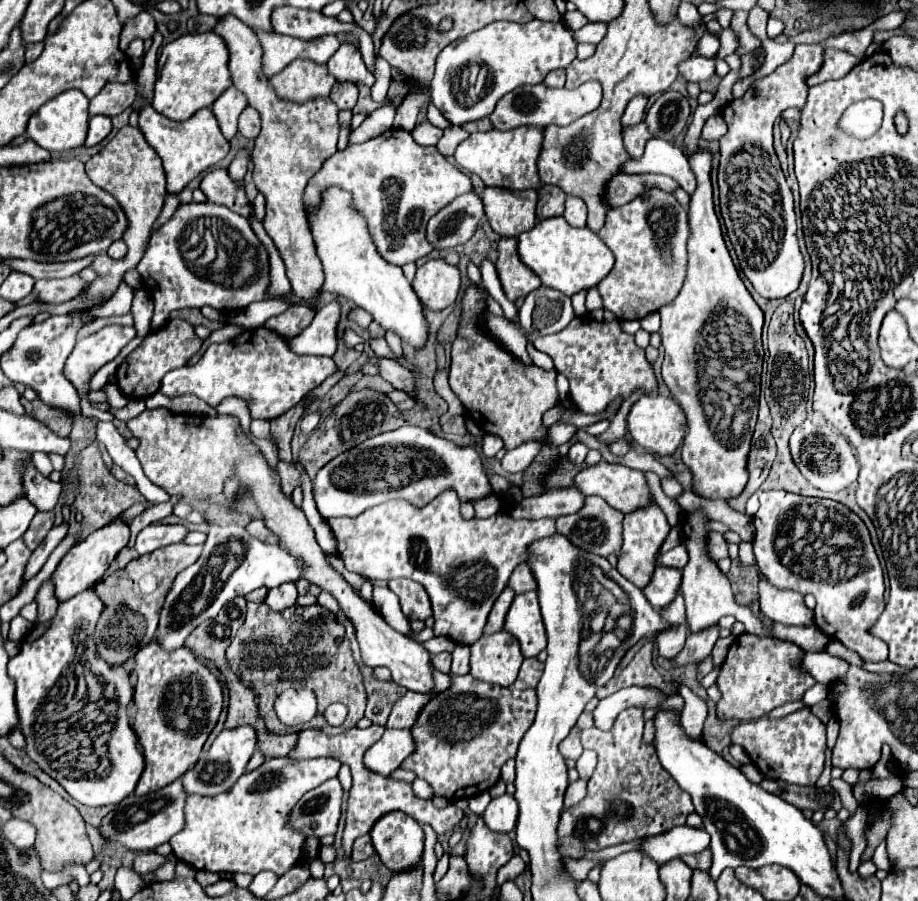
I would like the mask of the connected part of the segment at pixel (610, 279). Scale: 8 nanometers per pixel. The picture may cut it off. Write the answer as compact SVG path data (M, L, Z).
M649 188L647 194L637 196L625 206L609 208L605 226L599 230L599 238L615 256L615 266L611 272L597 284L597 290L603 298L603 308L611 310L619 320L639 320L651 312L657 312L663 304L671 302L683 286L685 266L687 266L687 210L677 202L671 192L659 192Z

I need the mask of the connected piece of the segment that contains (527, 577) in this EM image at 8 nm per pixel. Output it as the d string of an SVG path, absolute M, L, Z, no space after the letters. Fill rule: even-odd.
M519 564L519 566L515 568L515 572L511 574L507 586L509 586L515 594L523 594L523 592L529 592L529 590L535 590L535 588L537 588L537 582L535 582L531 570L527 568L527 564Z

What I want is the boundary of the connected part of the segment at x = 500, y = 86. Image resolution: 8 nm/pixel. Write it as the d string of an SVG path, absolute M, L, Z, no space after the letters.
M537 18L525 24L495 22L489 28L481 28L479 32L457 40L455 46L451 44L441 50L435 64L435 78L431 82L433 104L443 112L449 122L459 126L471 120L487 118L495 110L495 104L503 94L513 92L515 88L525 84L541 84L551 70L565 68L575 58L575 46L577 44L571 32L561 22L541 22Z

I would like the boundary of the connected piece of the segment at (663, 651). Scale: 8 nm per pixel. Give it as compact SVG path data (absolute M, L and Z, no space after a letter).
M671 626L663 632L657 632L655 644L663 658L673 658L675 654L681 652L685 638L687 638L687 626Z

